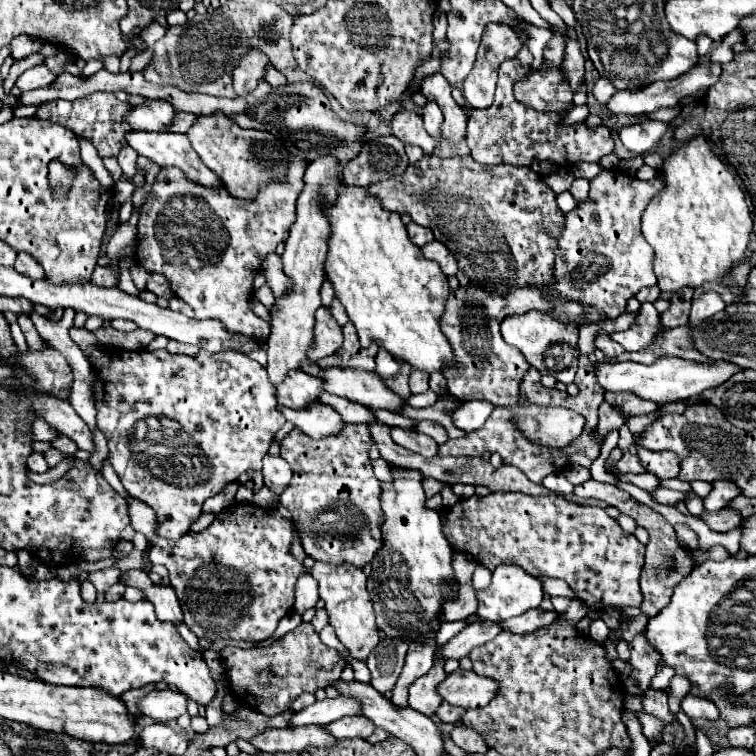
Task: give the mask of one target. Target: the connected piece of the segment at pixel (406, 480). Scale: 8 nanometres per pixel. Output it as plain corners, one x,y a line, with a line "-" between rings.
392,468
392,484
382,484
384,524
382,550
374,556
368,592
376,610
376,624
386,636
418,638
430,630
430,622
440,616
444,606
442,580
450,580
450,588
458,588
452,572
452,550
442,534
440,514
426,508
422,490
422,474
410,468

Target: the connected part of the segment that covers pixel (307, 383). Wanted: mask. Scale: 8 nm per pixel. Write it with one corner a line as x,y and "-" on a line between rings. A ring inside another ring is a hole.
292,370
282,384
276,386
276,396
280,406
288,408
306,408
312,402
318,402
316,396
322,392
322,380
308,376
300,370

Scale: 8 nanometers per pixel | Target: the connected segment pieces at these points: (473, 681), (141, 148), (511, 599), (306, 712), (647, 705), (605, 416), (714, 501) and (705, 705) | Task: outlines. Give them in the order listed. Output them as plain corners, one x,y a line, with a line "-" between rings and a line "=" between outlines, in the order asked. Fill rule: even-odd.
458,668
440,684
438,694
452,706
484,708
498,694
498,686
488,676
=
130,130
126,134
126,144
130,144
130,148
138,152
138,156
156,162
160,168
178,166
192,182
208,188
222,186
218,176
210,168
206,168
206,164
202,164
186,134
=
506,564
506,566
498,566
492,572
492,582
488,588
480,590
476,594
478,598
478,616
482,620
492,620
492,622
502,622
508,620
512,616
520,616
524,612
528,612
530,608
538,608
544,592
542,592
542,584
538,578
530,576
528,572
522,572
522,568
514,566
514,564
=
336,696
336,698
324,698
322,702
314,702
312,706
296,712
290,720
292,726
308,726
308,724
330,724
342,716
354,716
362,714
360,704
354,698
346,696
=
648,688
648,690
642,694
642,702
644,702
644,712
656,716
656,718
662,720
664,724
676,722
676,716
674,716
674,714
670,712
670,708
668,708
668,694
666,694
666,692
=
602,402
602,406
600,406
600,422
598,422
596,436
602,440
602,438
606,438
606,434
612,428
620,428
624,422
626,422
626,418
622,416
622,412
618,412
618,408
614,408
612,404
=
716,480
714,490
704,498
704,506
708,512
718,512
726,508
738,494
740,488
732,480
=
686,696
682,700
682,710
688,718
706,718
706,720
718,720
718,708
712,700
698,698
698,696

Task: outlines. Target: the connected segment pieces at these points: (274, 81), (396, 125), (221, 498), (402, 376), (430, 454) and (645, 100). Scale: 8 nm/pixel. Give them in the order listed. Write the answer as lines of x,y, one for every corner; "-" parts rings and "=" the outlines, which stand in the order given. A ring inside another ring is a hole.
268,64
268,68
266,68
266,78
264,78
264,80
266,80
272,88
286,84
286,78
284,78
272,64
=
402,108
392,118
392,130
394,130
394,136
398,136
402,142
416,144
426,154
432,154
436,146
436,140
422,128
422,116
418,112
408,112
=
232,482
232,484
228,484
222,492
210,496
210,498
206,500
206,504
204,504
204,512
216,512
216,514
218,514
218,512
222,512
224,508
228,508
228,506
232,504
234,494
236,494
238,488
240,488
240,482
=
402,364
402,372
398,372
398,376
394,376
394,380
386,380
386,384
390,384
390,388
394,388
394,392
398,392
398,396
406,396
406,400
412,396
410,388
408,388
410,372
412,372
410,364
=
392,428
392,440
414,452
414,454
420,454
424,458
434,458
438,454
438,444
426,436
426,434
418,434
418,432
410,432
410,430
404,430
404,428
=
698,62
690,72
674,78
674,80
668,80
668,82
654,82
654,84
648,84
646,88
640,88
640,90
618,90
616,96
610,98
610,112
614,114
650,114
658,108
672,108
672,106
678,106
682,98
686,96
694,96
696,92
704,92
708,90
710,86
716,84
718,76
722,72
722,66
720,64
714,64
714,62

